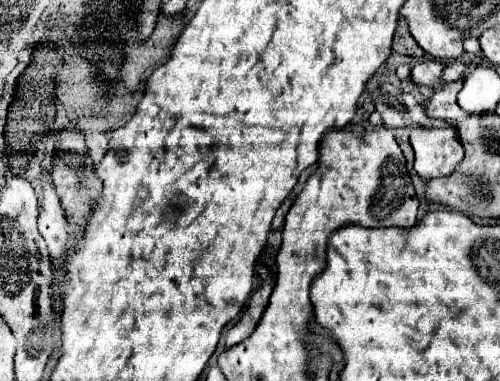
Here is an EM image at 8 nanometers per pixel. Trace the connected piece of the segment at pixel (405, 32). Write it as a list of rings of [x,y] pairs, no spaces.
[[[403,16],[399,18],[399,26],[397,26],[397,32],[393,38],[393,50],[399,54],[407,54],[407,56],[417,56],[417,58],[423,56],[423,50],[419,48],[419,44],[409,34],[409,28],[407,28],[407,22]]]

